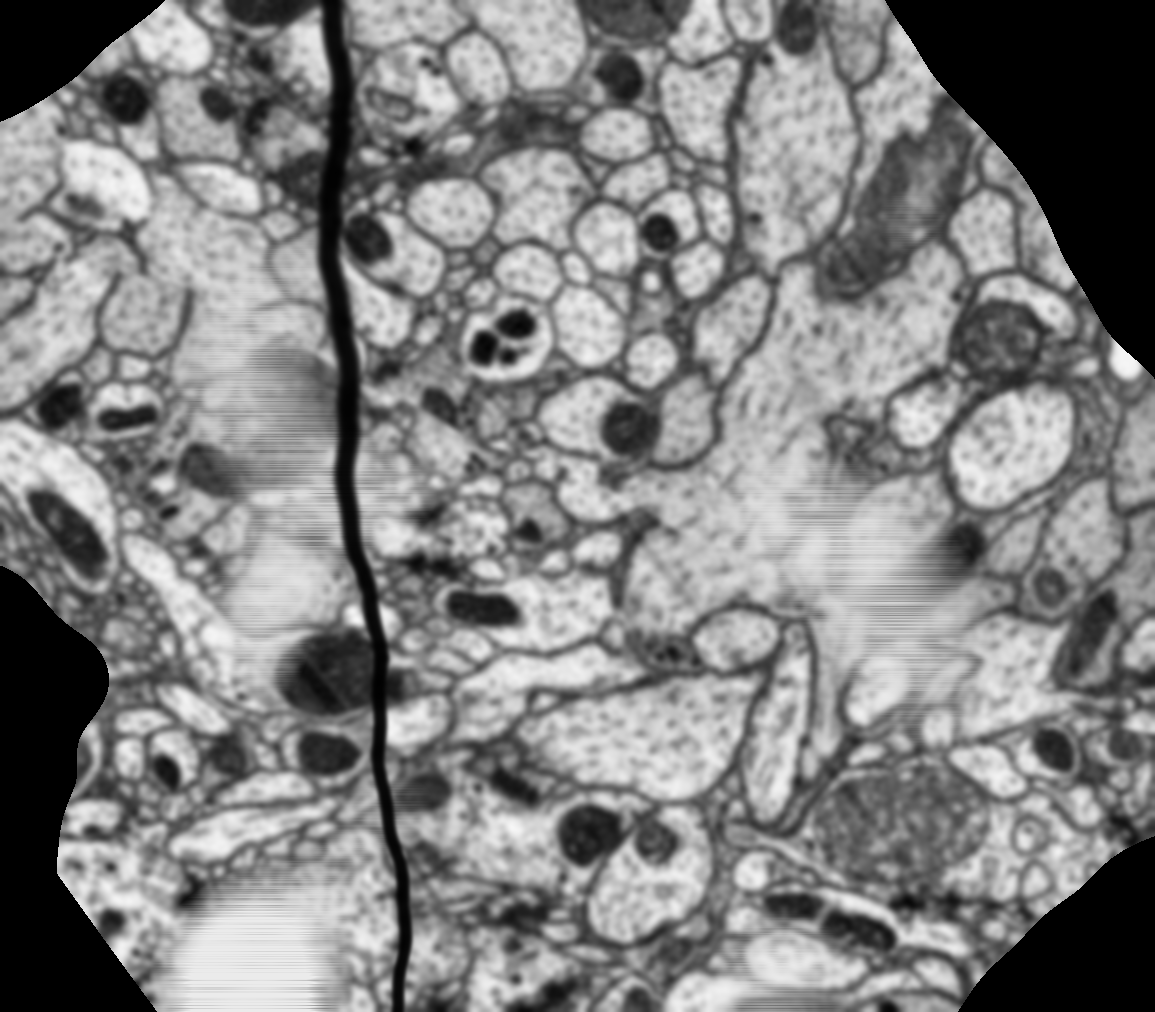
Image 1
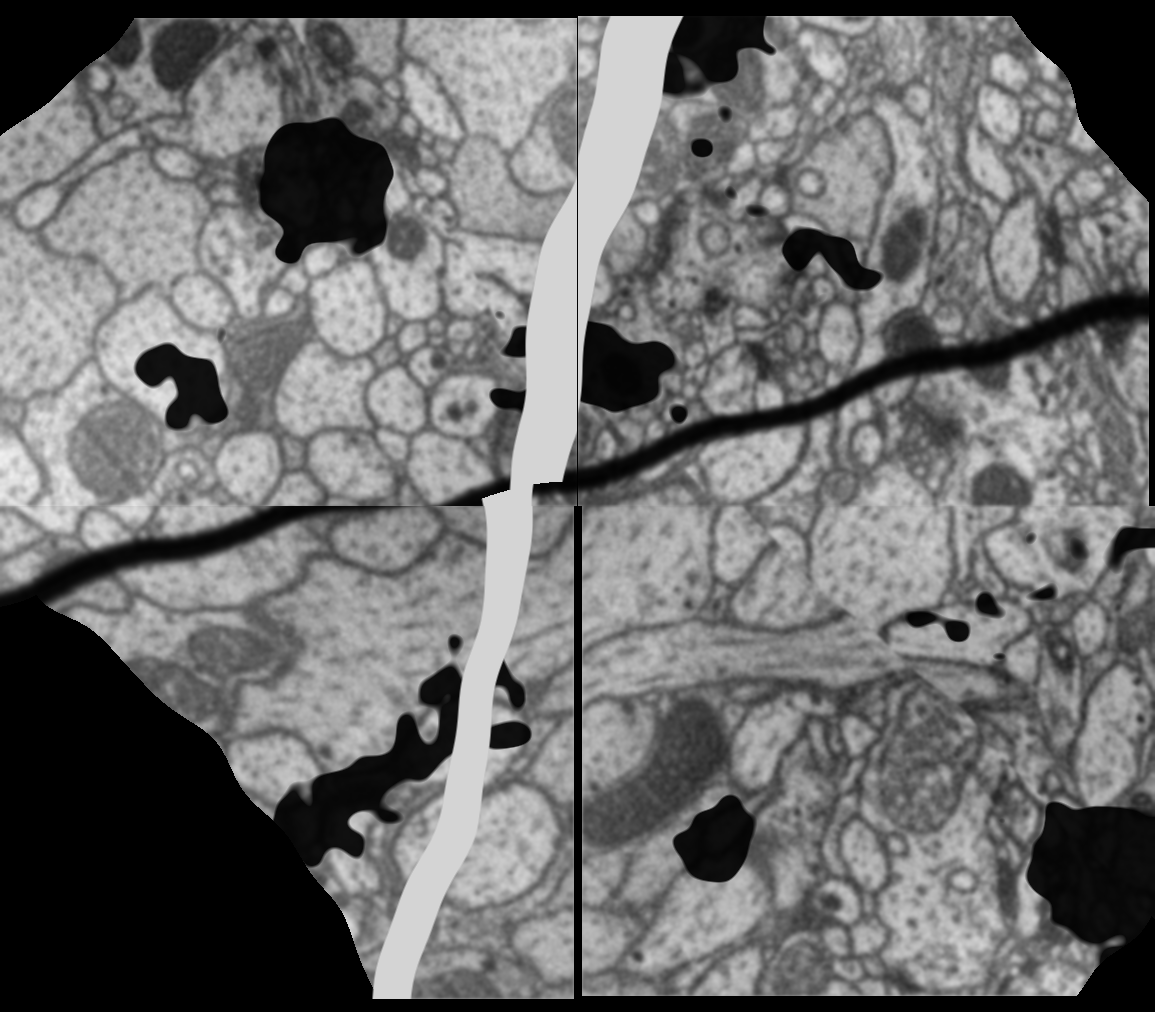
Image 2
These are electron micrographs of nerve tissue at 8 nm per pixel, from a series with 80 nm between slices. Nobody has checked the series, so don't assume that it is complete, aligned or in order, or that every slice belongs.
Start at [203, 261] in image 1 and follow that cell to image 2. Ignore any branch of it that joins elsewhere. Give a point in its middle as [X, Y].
[495, 71]

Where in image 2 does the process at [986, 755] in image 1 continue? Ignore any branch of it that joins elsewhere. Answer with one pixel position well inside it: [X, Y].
[862, 852]

